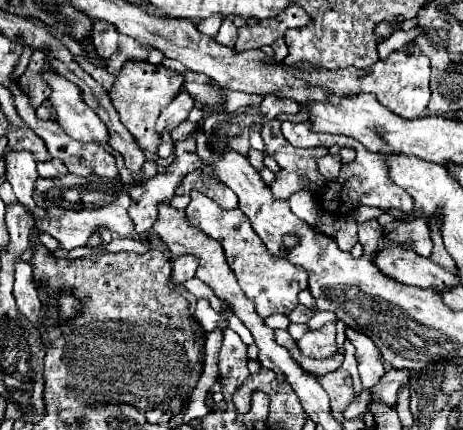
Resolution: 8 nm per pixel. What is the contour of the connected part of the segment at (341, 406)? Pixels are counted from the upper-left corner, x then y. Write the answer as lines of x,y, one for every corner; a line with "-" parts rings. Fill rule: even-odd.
342,368
319,378
318,382
327,390
333,412
343,412
355,400
353,386
347,384
347,372

